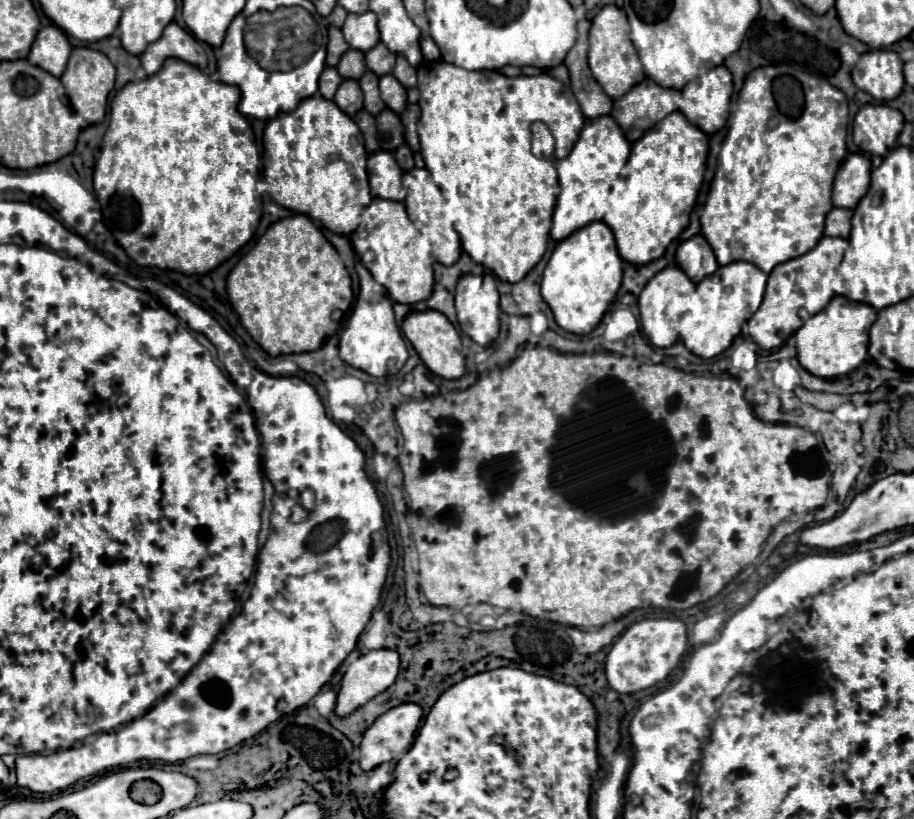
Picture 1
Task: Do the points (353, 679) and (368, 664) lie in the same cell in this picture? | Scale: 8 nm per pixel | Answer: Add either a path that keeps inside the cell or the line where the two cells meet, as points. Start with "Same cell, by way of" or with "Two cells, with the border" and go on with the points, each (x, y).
Same cell, by way of (361, 675)

